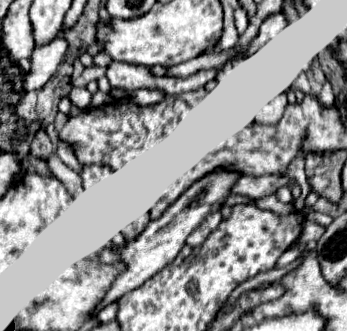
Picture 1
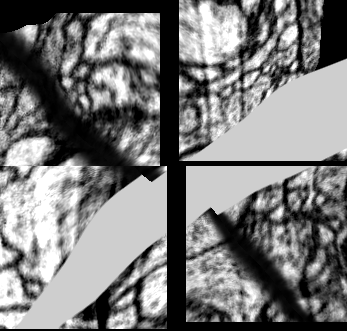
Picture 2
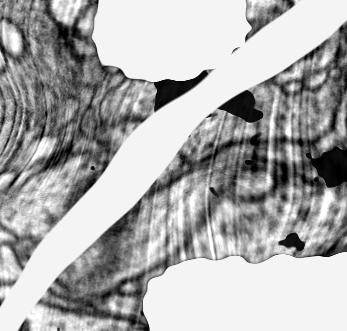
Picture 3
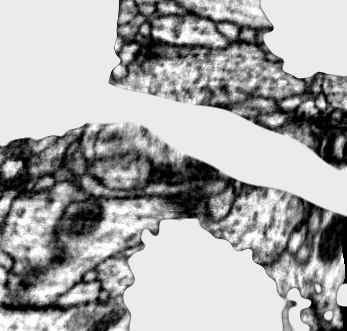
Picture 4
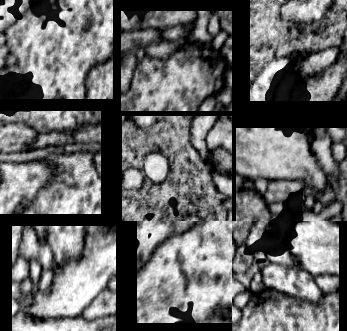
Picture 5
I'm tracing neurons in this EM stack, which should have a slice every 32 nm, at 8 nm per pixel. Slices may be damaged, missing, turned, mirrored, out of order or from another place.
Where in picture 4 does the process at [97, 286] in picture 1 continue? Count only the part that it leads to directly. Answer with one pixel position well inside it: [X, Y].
[29, 239]

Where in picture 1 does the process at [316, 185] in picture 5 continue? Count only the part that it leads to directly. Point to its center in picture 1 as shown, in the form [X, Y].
[184, 29]

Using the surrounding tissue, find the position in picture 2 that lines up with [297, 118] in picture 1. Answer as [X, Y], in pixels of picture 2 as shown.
[266, 81]

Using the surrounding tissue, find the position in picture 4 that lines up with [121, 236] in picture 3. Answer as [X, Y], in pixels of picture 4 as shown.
[83, 232]

